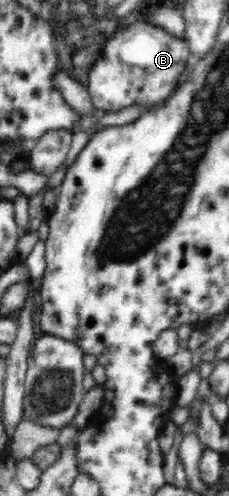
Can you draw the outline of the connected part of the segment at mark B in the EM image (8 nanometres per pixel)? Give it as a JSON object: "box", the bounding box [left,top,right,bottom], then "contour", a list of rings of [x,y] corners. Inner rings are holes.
{"box":[86,20,190,112],"contour":[[[137,20],[128,30],[118,30],[101,49],[99,56],[95,58],[89,71],[88,83],[86,86],[92,104],[97,110],[106,112],[119,111],[125,107],[136,105],[146,110],[153,105],[162,103],[172,95],[180,83],[180,77],[187,65],[187,58],[190,55],[188,43],[165,32],[165,29],[153,26],[149,22]]]}

